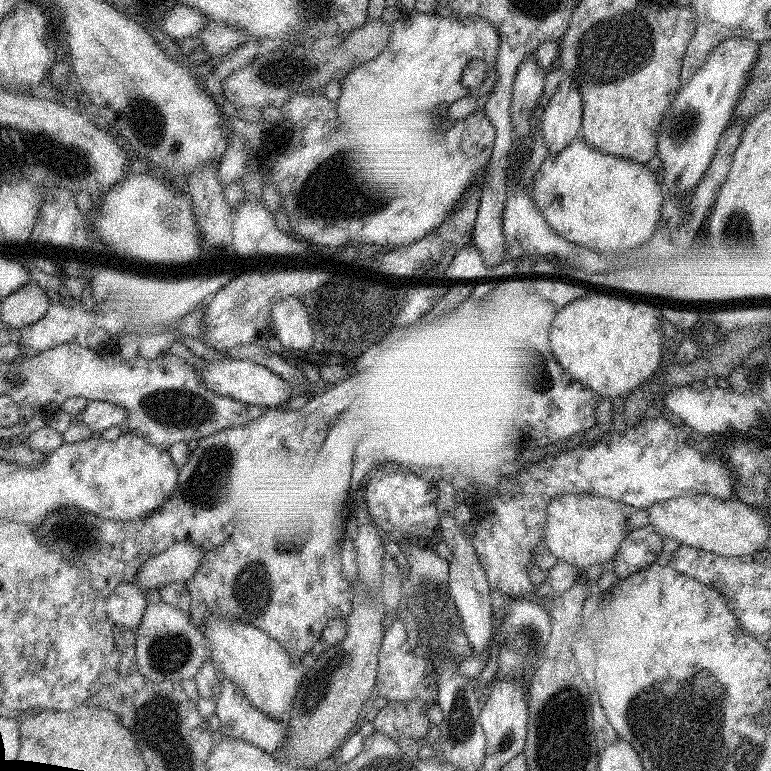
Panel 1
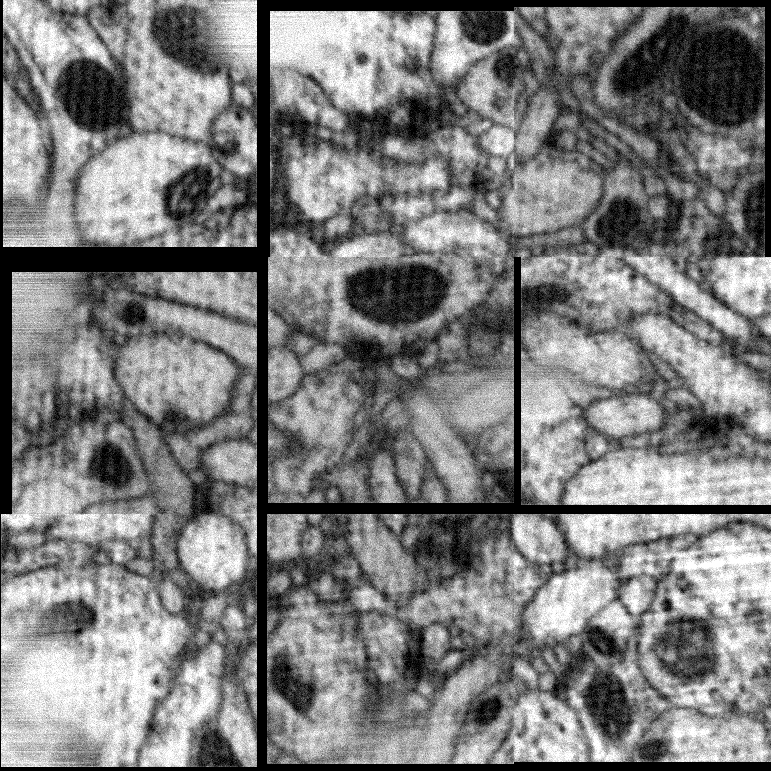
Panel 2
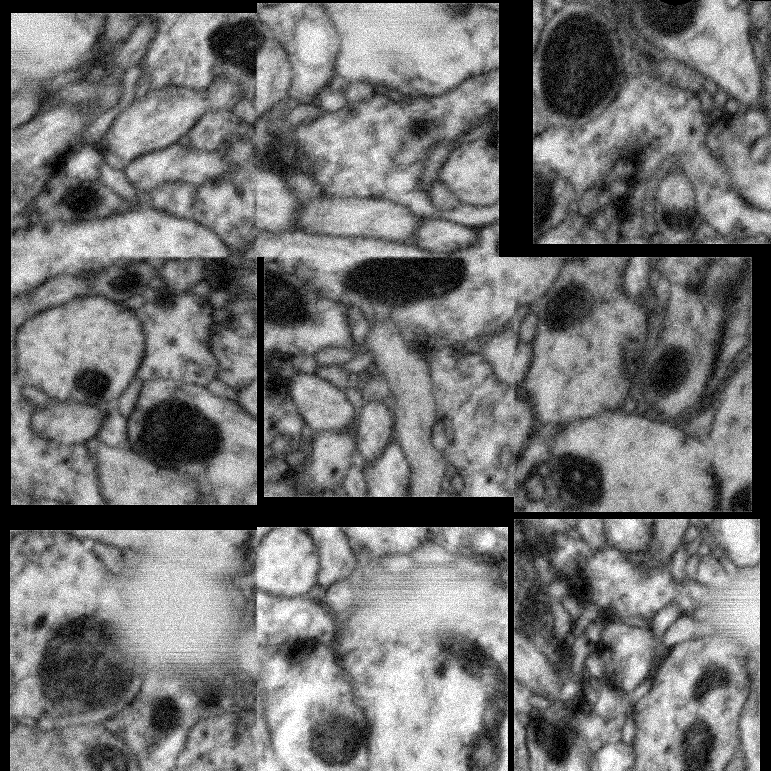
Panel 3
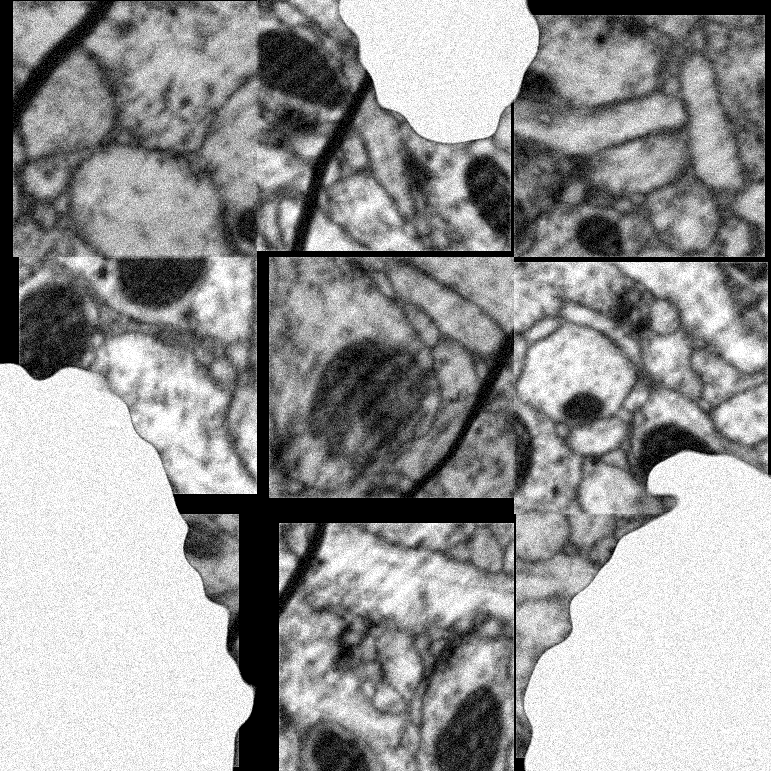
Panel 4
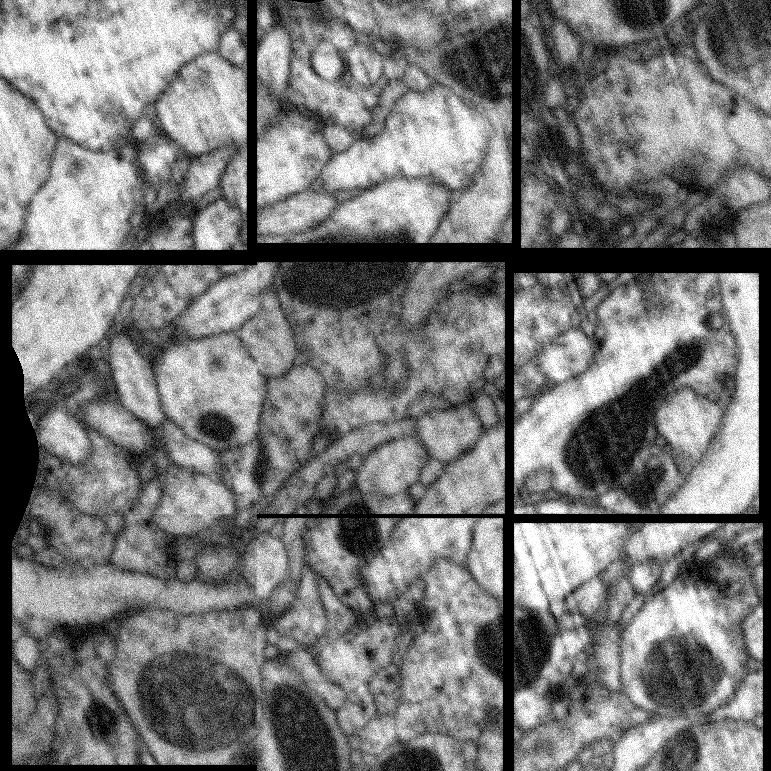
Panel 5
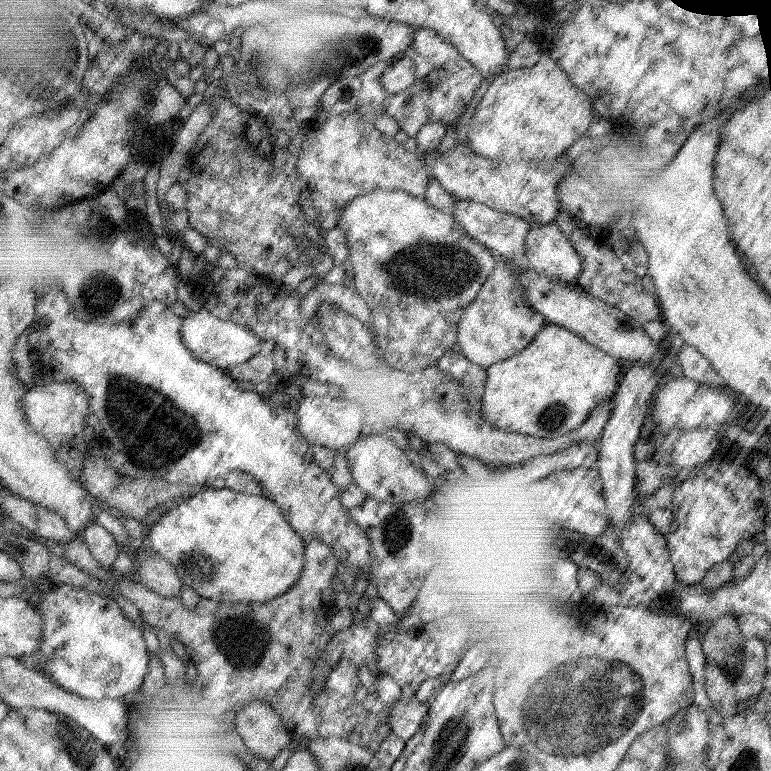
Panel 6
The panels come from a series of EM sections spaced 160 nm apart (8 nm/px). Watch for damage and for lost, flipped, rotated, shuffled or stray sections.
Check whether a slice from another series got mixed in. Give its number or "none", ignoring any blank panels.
none

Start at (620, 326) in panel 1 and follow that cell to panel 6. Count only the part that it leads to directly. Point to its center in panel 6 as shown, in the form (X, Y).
(550, 388)

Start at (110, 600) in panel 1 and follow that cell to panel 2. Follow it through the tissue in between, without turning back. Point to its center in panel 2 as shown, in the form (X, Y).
(637, 593)

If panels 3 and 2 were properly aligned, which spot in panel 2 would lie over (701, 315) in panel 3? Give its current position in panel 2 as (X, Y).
(58, 42)

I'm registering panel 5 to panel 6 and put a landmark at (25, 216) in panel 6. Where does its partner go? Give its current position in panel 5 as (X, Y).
(752, 206)

